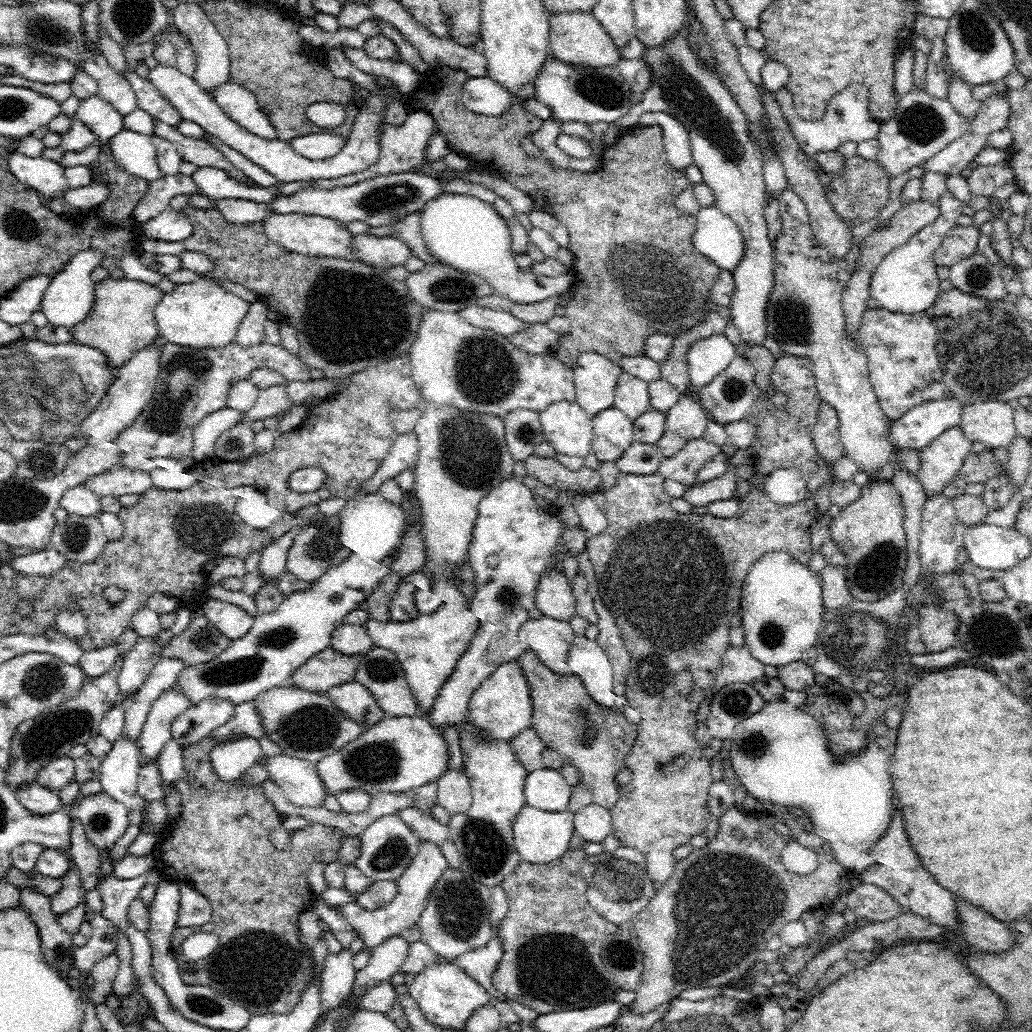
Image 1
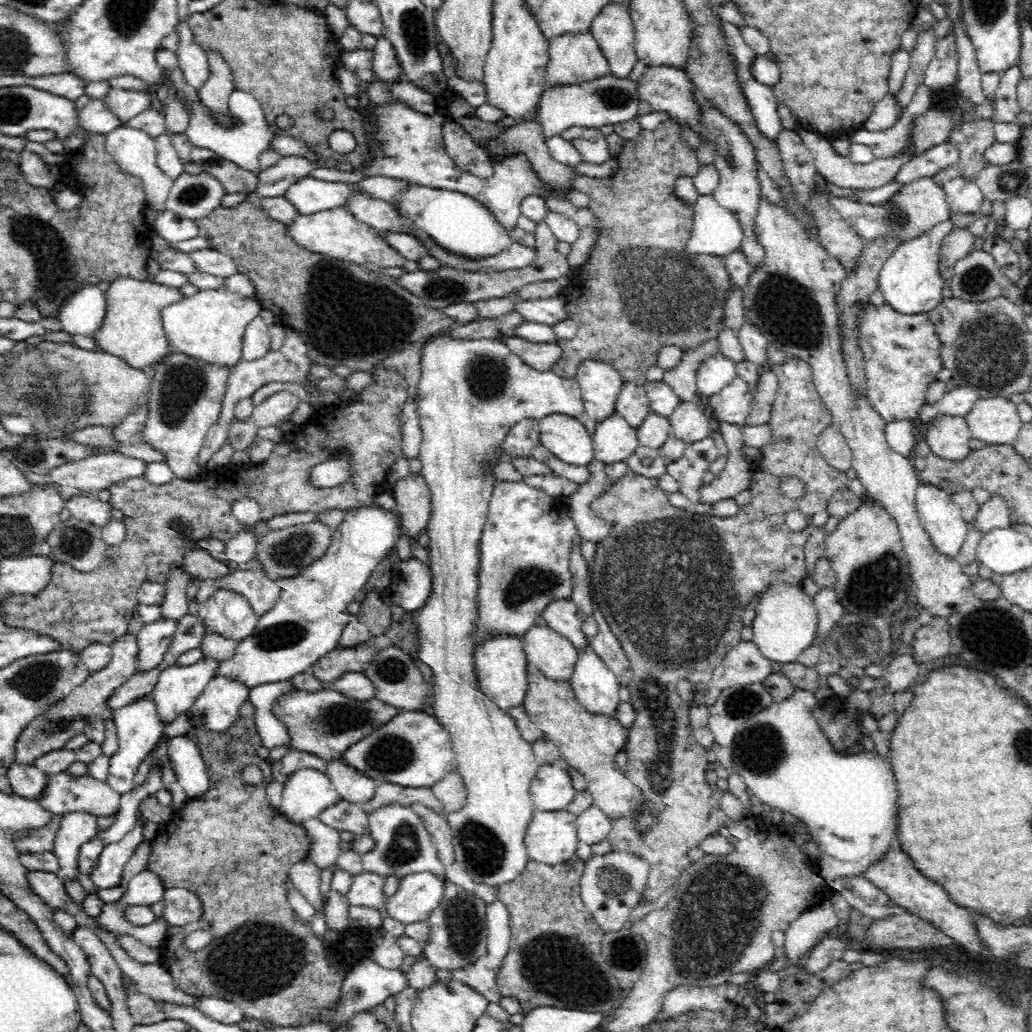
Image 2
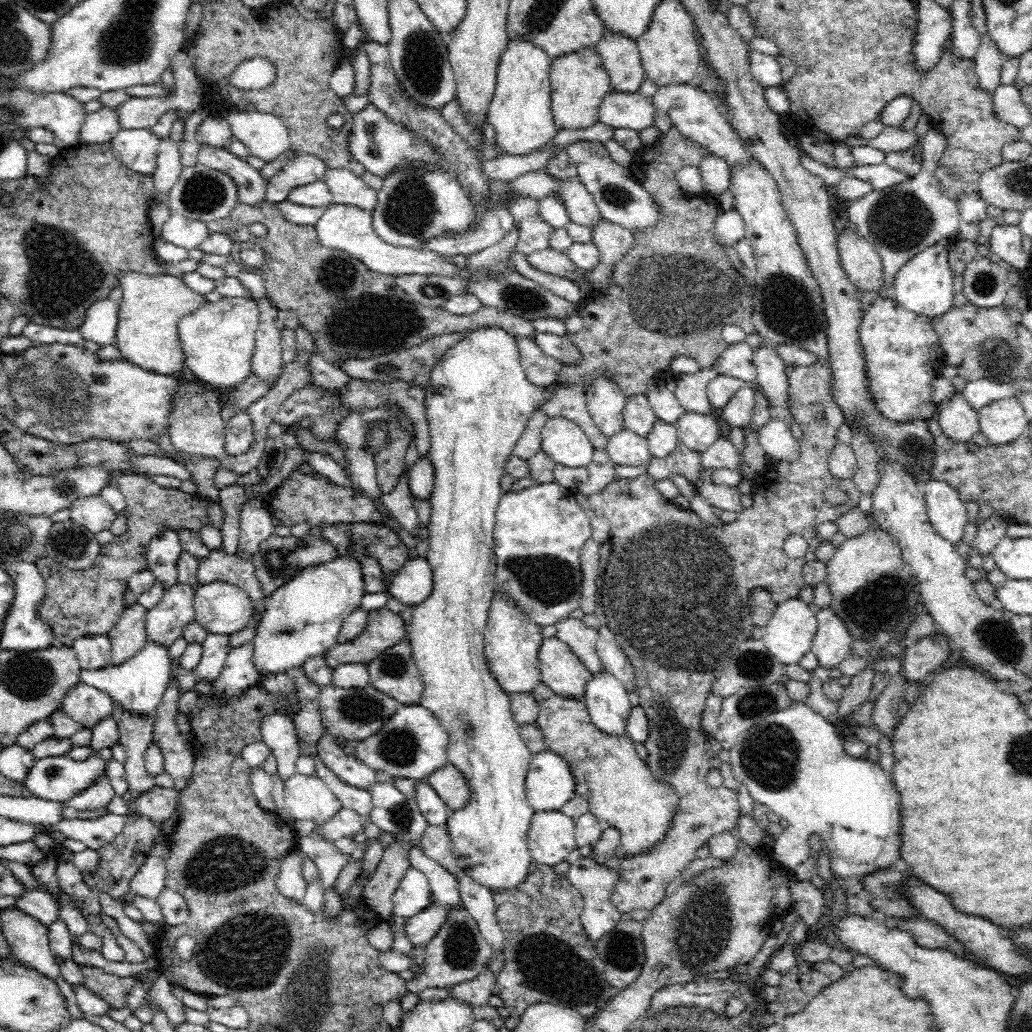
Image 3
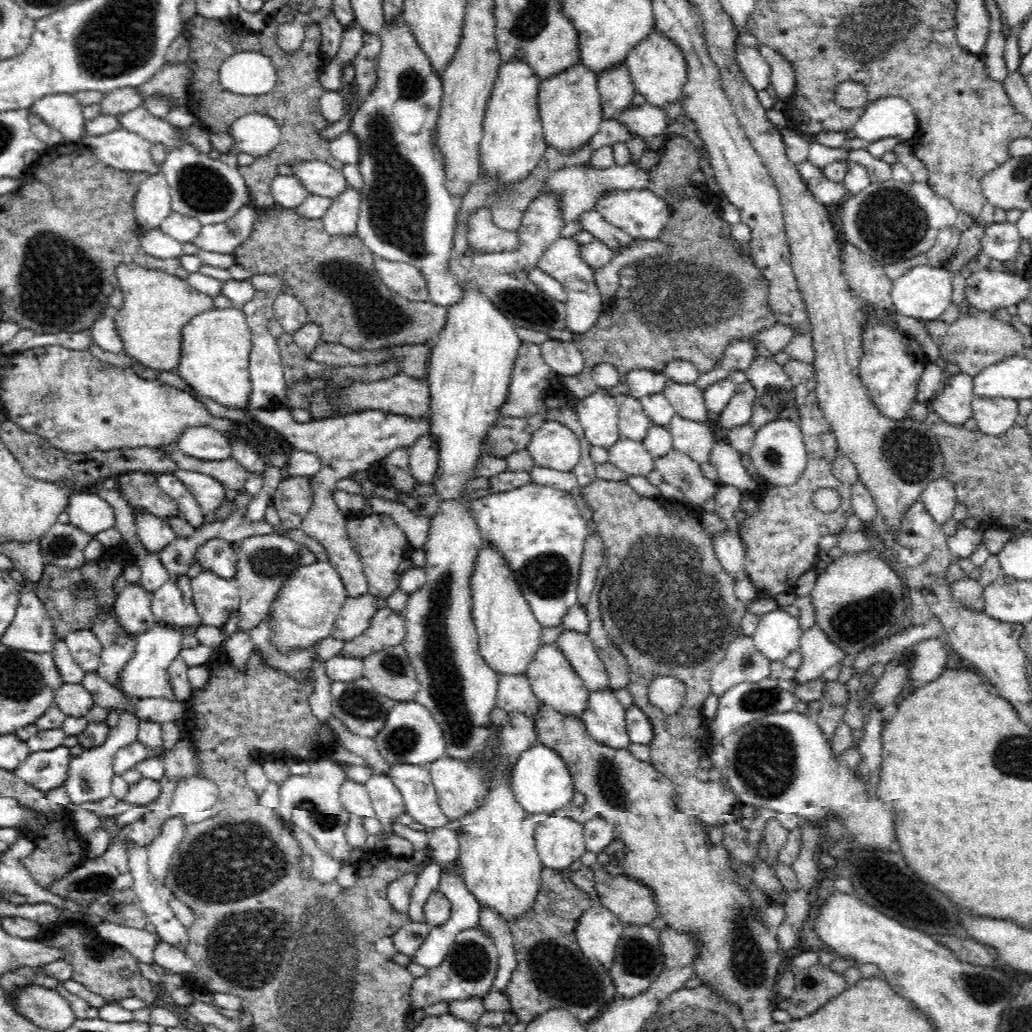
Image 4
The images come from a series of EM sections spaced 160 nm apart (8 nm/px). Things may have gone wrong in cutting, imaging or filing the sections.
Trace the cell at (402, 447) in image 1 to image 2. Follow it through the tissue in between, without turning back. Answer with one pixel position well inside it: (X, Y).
(411, 428)

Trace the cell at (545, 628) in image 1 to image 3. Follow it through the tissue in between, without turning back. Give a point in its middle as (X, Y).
(561, 670)

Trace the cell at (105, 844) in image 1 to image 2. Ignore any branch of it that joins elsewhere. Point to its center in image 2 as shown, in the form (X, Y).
(65, 793)

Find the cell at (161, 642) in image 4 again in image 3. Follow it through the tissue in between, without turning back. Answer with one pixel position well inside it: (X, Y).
(138, 685)

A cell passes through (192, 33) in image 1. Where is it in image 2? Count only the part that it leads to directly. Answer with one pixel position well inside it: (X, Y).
(215, 94)

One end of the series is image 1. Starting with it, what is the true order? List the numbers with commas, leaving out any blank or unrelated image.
1, 2, 3, 4

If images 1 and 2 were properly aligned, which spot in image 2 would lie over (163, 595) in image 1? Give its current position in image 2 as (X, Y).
(162, 594)

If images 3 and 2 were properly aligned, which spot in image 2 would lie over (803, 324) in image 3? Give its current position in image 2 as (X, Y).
(797, 321)

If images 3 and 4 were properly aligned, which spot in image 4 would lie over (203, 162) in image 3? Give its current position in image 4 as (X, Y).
(196, 162)

